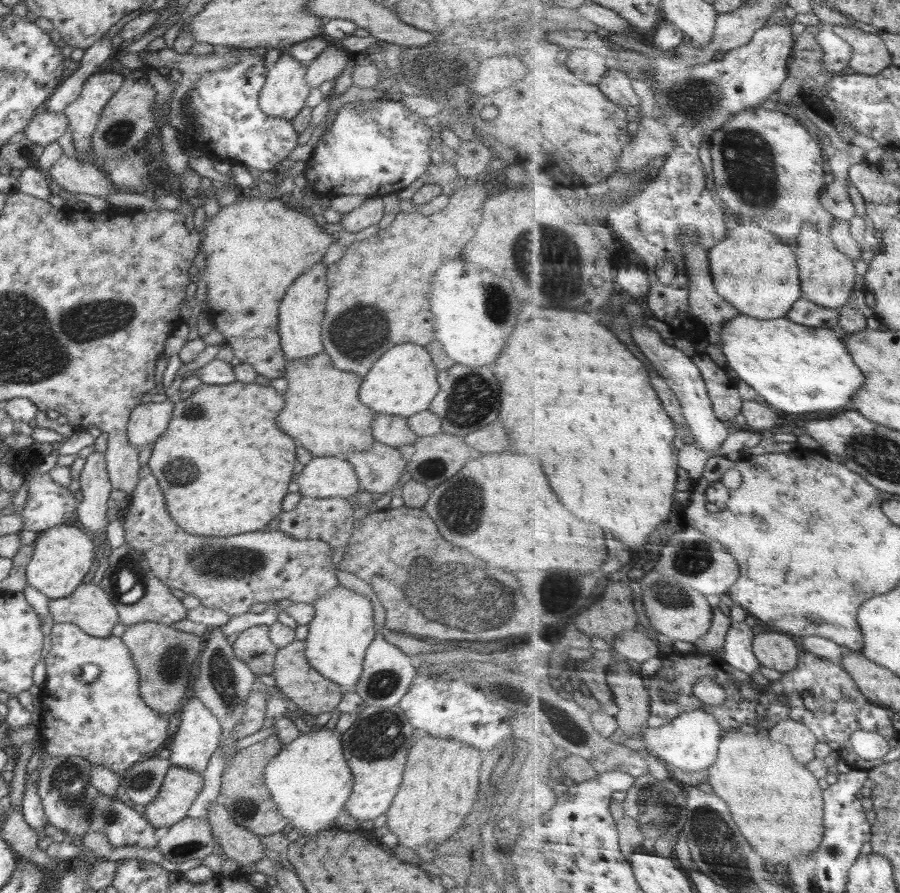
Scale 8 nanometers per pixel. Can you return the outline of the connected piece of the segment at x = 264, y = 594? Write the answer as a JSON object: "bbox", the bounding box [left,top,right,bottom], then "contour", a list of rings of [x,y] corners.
{"bbox":[124,465,338,616],"contour":[[[142,465],[138,482],[129,496],[124,519],[125,544],[145,556],[153,575],[171,589],[178,589],[200,599],[202,605],[218,609],[227,615],[236,616],[251,611],[257,602],[272,603],[279,600],[292,600],[294,603],[317,601],[321,596],[331,593],[338,585],[335,567],[331,561],[333,548],[324,541],[295,539],[278,528],[229,537],[205,537],[182,530],[166,508],[166,498],[151,473],[148,465]]]}

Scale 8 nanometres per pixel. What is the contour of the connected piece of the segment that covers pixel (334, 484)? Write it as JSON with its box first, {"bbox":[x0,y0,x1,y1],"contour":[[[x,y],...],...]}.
{"bbox":[295,457,358,499],"contour":[[[312,457],[295,480],[299,493],[310,498],[350,499],[358,490],[357,472],[345,458]]]}

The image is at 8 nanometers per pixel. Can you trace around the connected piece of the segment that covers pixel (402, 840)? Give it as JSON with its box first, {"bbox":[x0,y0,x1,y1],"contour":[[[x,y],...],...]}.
{"bbox":[385,738,480,861],"contour":[[[420,738],[408,754],[402,784],[385,816],[399,844],[412,848],[422,861],[432,861],[437,844],[444,843],[466,820],[480,788],[480,751],[447,738]]]}

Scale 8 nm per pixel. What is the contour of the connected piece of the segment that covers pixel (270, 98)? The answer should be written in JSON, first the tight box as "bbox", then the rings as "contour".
{"bbox":[259,50,311,121],"contour":[[[287,50],[278,60],[267,67],[266,80],[259,94],[259,107],[269,117],[291,121],[306,106],[306,97],[311,89],[305,81],[306,67],[300,64]]]}

